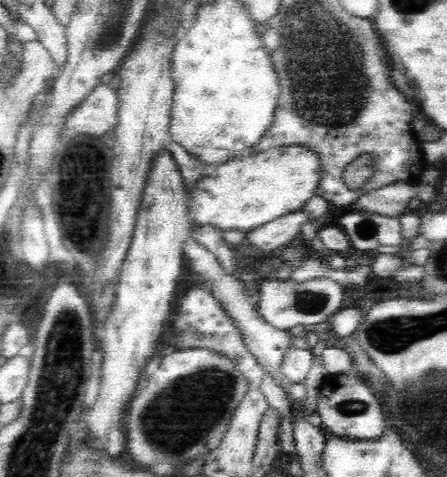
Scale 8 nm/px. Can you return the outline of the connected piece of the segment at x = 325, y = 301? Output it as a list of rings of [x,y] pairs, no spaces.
[[[275,273],[269,279],[261,279],[257,285],[257,293],[261,293],[259,301],[259,315],[265,319],[267,325],[277,327],[281,331],[289,331],[291,327],[307,327],[307,325],[323,325],[329,323],[335,313],[341,311],[343,305],[343,285],[333,279],[309,279],[305,283],[293,283],[275,279]]]

